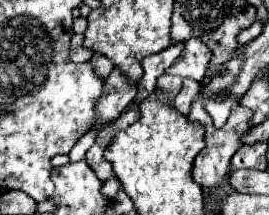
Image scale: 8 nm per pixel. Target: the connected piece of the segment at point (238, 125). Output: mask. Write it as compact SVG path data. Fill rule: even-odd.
M200 92L196 94L194 102L192 102L192 108L190 108L190 114L188 114L190 122L198 122L200 126L204 126L206 134L204 134L204 140L206 140L206 148L196 156L194 160L194 180L200 182L202 188L212 188L212 186L218 186L228 174L230 174L230 160L232 156L236 154L236 150L242 146L242 136L248 134L248 130L252 128L250 126L250 118L252 118L252 110L244 108L240 102L236 102L236 110L232 110L228 122L216 130L214 124L212 124L212 118L210 114L204 109L204 97Z

